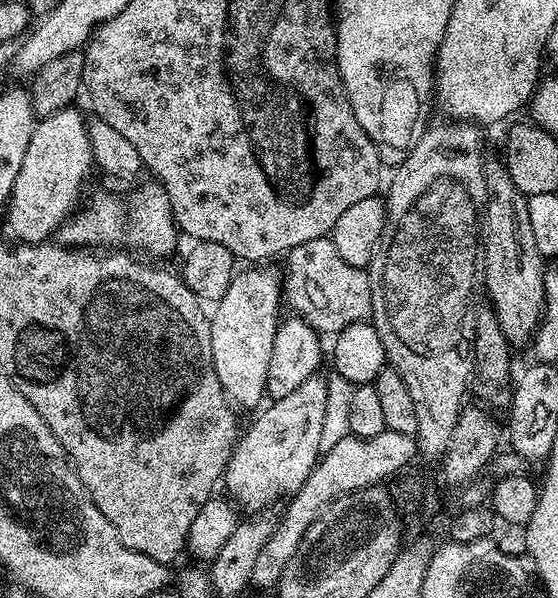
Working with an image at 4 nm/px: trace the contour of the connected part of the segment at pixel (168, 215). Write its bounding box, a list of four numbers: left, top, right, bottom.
[57,182,181,258]

